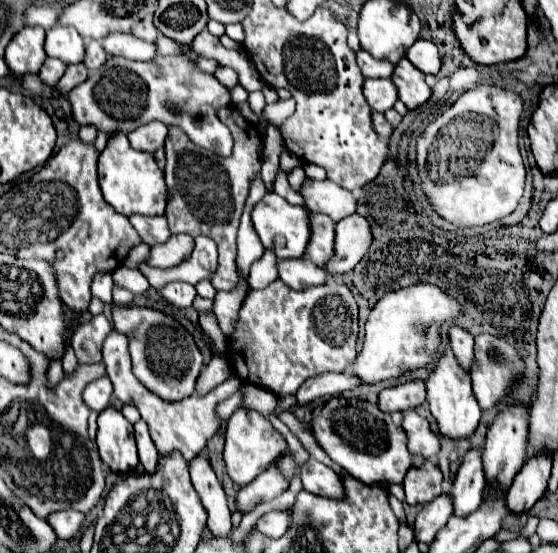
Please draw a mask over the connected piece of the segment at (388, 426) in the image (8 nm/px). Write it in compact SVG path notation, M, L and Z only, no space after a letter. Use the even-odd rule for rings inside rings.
M358 396L330 398L322 412L312 418L310 430L320 448L352 478L364 484L384 488L402 484L406 470L412 466L412 454L406 448L406 432L392 422L390 414L384 414L376 404Z

